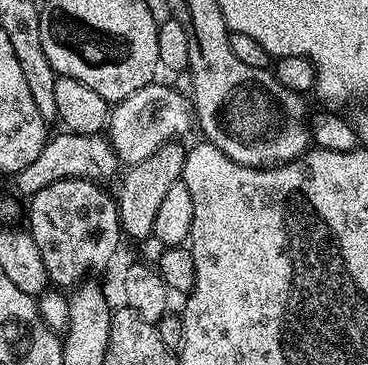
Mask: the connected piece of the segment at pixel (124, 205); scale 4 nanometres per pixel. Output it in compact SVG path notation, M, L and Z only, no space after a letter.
M174 140L163 144L151 156L147 156L142 162L132 163L129 170L120 179L121 191L115 194L115 203L117 205L117 219L120 222L120 231L126 239L134 238L141 242L147 239L153 233L155 224L155 212L159 210L159 204L163 202L163 196L167 194L171 184L182 181L181 173L185 163L186 147L180 146L180 141Z

